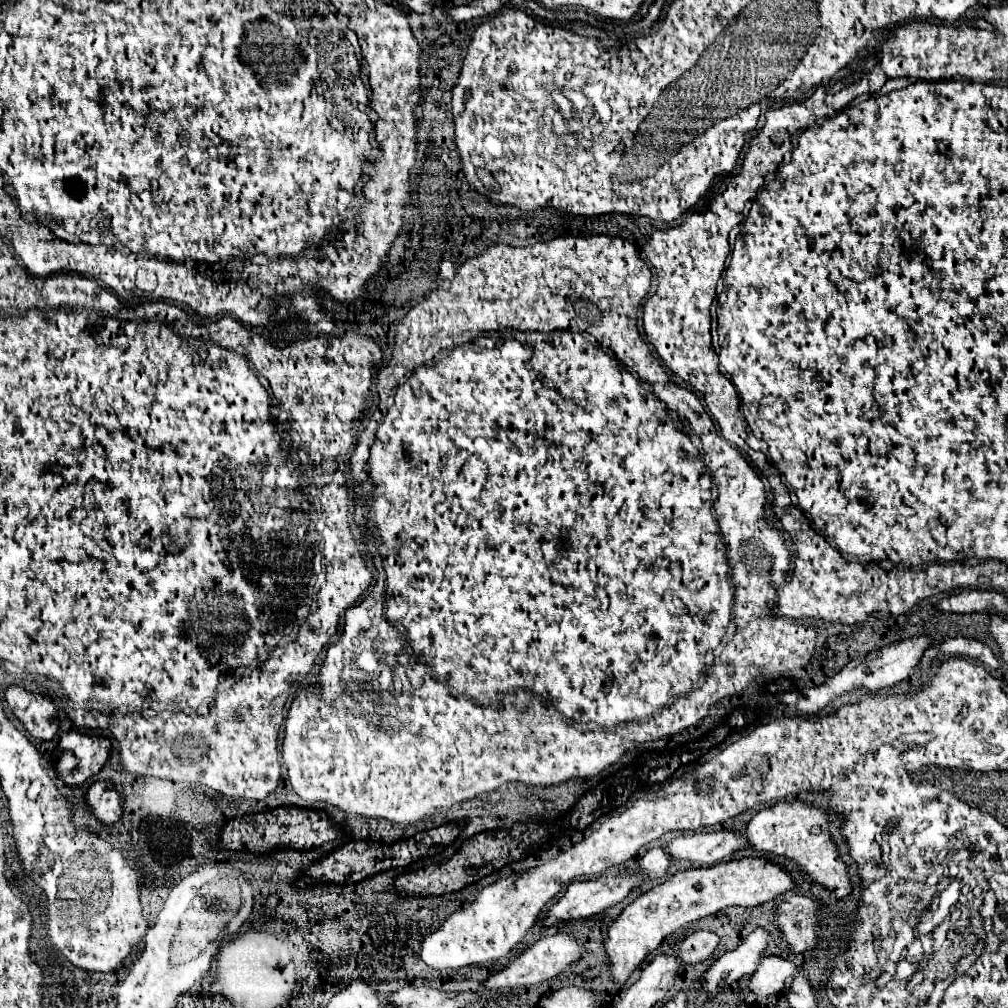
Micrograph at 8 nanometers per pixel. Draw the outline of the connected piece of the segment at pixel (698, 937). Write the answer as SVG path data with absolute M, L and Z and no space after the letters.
M695 931L695 933L687 935L681 941L679 955L687 963L703 963L703 961L707 961L709 957L715 955L719 943L721 943L721 937L717 933L713 933L713 931Z

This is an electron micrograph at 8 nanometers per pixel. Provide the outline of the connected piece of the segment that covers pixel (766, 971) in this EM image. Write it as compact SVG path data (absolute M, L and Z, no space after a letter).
M771 955L765 957L757 967L757 971L753 973L749 989L757 995L781 993L783 989L789 987L795 975L797 975L797 965L789 957Z

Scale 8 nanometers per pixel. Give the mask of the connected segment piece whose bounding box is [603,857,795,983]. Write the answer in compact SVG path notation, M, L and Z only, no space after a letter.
M743 857L733 861L723 861L711 867L695 867L681 871L667 879L661 885L655 885L633 903L629 903L623 913L615 919L603 943L607 947L607 955L611 961L611 975L625 983L635 967L655 951L663 939L681 927L689 925L691 921L699 921L707 915L713 915L725 907L741 905L741 907L755 907L783 895L795 887L795 879L791 873L775 861L763 857Z

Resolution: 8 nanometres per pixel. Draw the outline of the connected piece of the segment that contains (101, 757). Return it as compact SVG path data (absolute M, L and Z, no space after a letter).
M69 731L61 735L61 741L55 749L57 755L63 751L71 751L79 759L79 763L71 773L63 775L61 779L67 785L81 785L85 779L97 775L103 769L103 765L109 761L111 741L107 737Z

